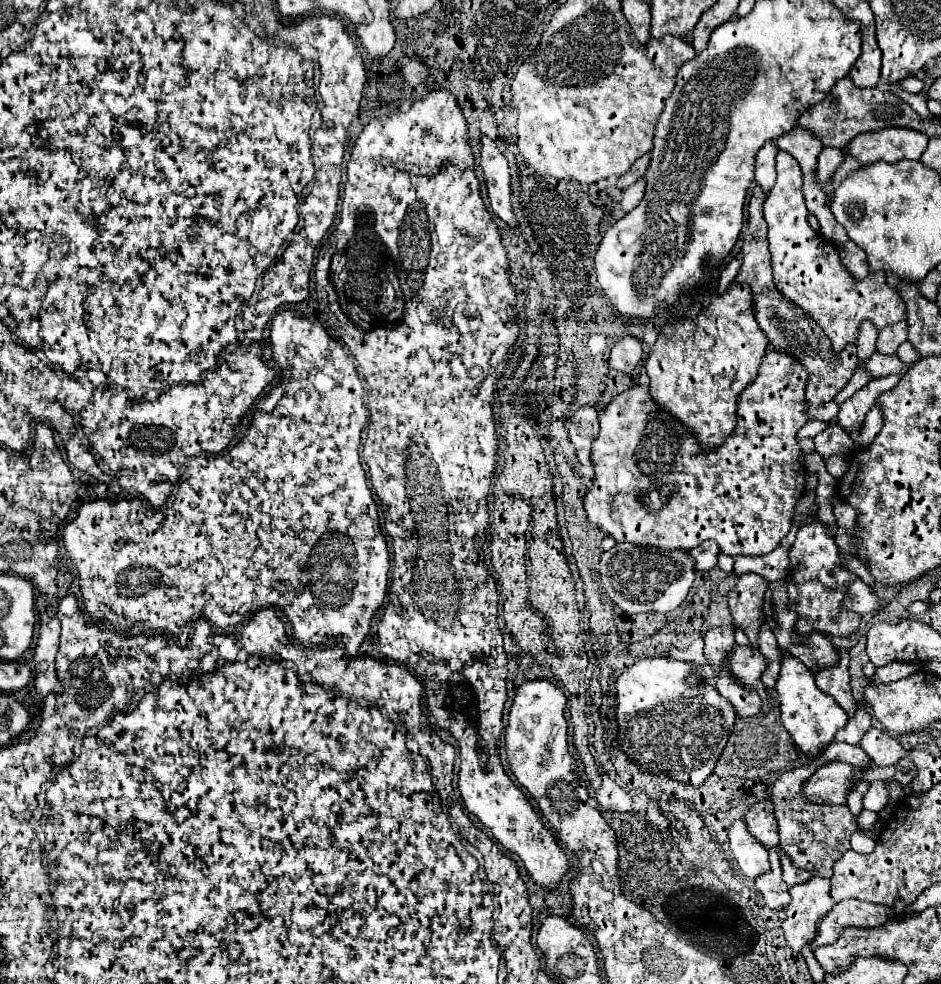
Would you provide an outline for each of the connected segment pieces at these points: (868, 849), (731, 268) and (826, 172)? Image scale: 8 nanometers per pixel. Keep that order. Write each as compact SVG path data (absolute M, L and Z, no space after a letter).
M854 833L852 835L852 851L856 851L856 853L862 853L862 855L866 855L866 853L872 853L874 851L874 845L876 845L876 841L874 839L870 839L868 835L864 835L864 833Z
M738 255L738 257L734 257L734 259L722 269L720 281L718 281L718 291L720 291L720 293L724 293L724 291L730 287L730 283L734 281L734 277L736 277L738 271L740 271L740 265L742 265L742 259L740 259L740 255Z
M824 147L824 151L818 157L818 167L816 167L818 183L822 185L834 173L834 169L838 169L838 165L842 165L842 161L844 161L844 157L842 157L840 149Z

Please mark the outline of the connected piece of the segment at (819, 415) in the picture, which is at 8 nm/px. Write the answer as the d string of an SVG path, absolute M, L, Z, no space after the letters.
M834 401L832 403L826 403L826 405L820 405L820 407L812 407L808 405L808 417L810 419L820 419L820 421L830 421L834 419L839 410L834 410Z

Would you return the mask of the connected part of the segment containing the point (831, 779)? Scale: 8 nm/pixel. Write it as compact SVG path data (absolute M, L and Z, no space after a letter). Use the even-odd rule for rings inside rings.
M832 761L820 767L802 787L802 793L812 803L830 803L830 805L846 805L846 797L850 789L856 785L856 775L862 771L852 767L850 763Z

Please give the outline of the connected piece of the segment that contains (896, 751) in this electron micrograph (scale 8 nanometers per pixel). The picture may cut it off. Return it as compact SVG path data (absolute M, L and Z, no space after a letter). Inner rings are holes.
M874 727L864 734L859 744L877 766L894 765L909 756L898 738Z

